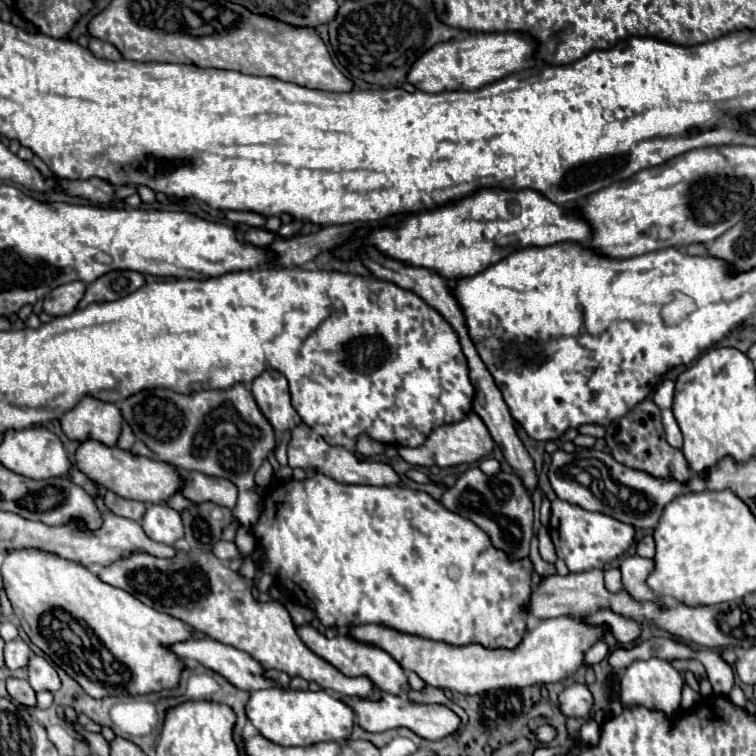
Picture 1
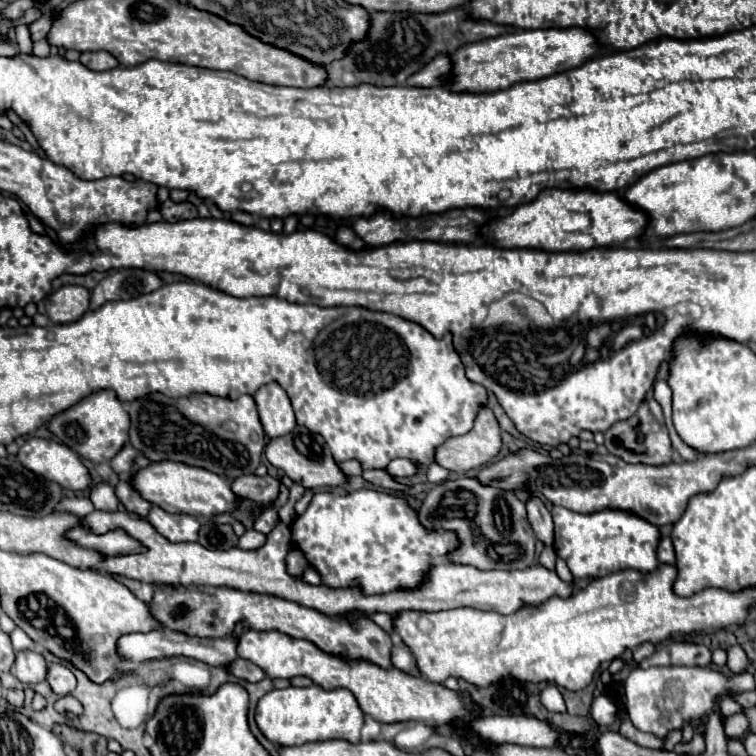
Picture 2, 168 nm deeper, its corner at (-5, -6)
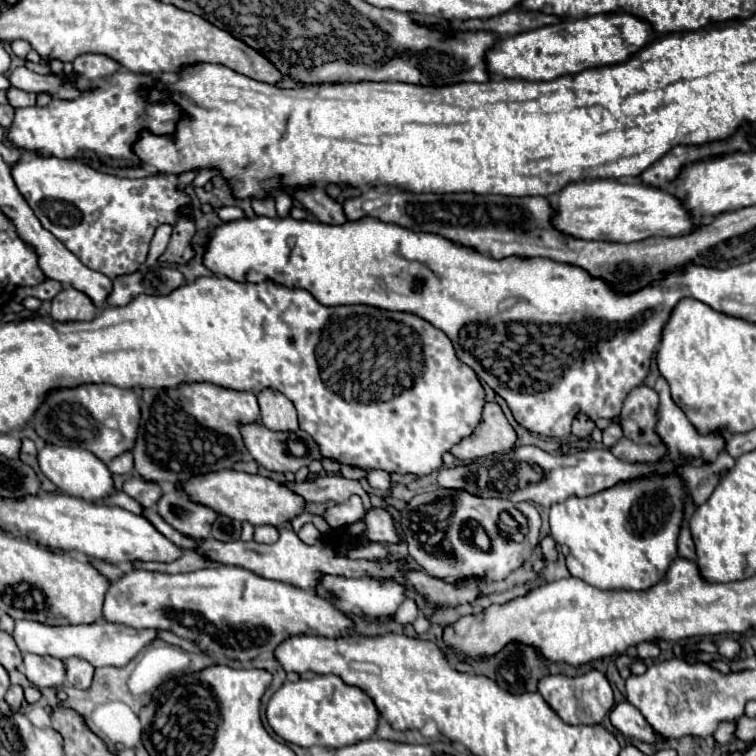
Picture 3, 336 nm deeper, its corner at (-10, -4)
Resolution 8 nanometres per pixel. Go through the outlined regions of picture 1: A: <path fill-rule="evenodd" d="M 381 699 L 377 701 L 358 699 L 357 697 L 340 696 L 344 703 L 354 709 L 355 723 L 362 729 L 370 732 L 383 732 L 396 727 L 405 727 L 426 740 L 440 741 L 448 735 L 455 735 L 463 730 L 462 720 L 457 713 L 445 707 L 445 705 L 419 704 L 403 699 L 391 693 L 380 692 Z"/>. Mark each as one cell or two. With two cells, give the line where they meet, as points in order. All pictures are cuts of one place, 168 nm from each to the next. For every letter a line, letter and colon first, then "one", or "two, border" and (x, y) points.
A: one

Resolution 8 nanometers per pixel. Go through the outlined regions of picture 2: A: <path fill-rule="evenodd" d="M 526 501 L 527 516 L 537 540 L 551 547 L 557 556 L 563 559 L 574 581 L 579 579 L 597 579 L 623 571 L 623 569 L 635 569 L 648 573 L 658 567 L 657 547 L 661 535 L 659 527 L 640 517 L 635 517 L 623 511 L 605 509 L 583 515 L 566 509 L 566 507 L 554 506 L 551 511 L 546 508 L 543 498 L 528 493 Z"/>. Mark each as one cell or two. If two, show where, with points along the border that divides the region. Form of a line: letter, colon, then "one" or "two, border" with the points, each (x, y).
A: two, border (551, 511), (553, 528), (553, 545)

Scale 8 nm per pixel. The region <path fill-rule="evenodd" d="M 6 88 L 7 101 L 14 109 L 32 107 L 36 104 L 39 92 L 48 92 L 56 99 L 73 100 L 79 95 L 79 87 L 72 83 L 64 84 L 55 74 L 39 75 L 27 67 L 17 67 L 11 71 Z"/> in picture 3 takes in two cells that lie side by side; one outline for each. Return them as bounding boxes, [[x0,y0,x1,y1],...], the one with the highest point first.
[[8,67,79,100],[6,85,37,109]]

